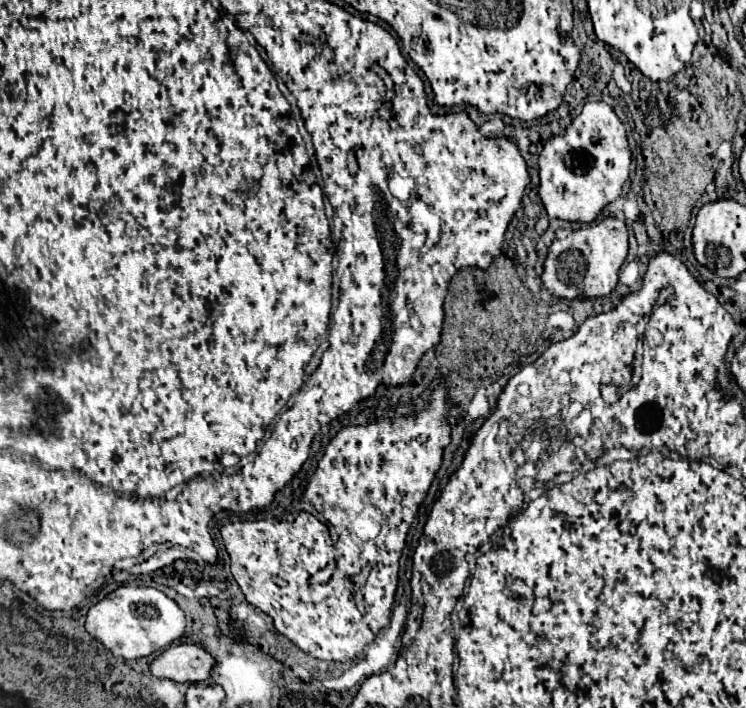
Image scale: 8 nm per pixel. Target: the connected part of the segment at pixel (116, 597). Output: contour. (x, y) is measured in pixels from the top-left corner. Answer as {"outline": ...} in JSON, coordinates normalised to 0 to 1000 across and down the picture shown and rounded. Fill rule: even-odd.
{"outline":[[[161,828],[118,862],[113,887],[153,927],[180,932],[201,927],[239,904],[247,895],[249,873],[239,853],[209,831]]]}

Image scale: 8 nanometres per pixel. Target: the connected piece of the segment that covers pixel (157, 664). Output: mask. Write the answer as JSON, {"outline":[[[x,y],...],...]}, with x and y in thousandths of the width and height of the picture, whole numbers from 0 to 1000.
{"outline":[[[233,910],[209,927],[201,938],[201,949],[209,958],[225,958],[233,963],[271,963],[282,955],[287,929],[263,910]]]}

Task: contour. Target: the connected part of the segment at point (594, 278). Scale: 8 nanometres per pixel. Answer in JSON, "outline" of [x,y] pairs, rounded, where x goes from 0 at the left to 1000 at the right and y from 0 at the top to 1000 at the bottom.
{"outline":[[[812,308],[807,314],[777,319],[756,339],[743,339],[735,364],[729,370],[727,401],[745,421],[810,421],[828,401],[828,381],[842,359],[842,325],[828,308]]]}

